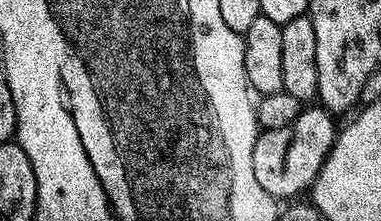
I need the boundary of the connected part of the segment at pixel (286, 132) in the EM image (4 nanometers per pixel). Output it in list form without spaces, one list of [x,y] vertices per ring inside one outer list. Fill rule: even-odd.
[[[314,107],[303,108],[302,114],[288,123],[288,127],[261,130],[254,144],[252,171],[256,171],[260,187],[264,187],[264,191],[275,199],[294,199],[305,194],[316,175],[320,175],[320,167],[324,167],[334,146],[334,138],[338,136],[339,126],[334,125],[335,114],[321,107],[310,108]]]

